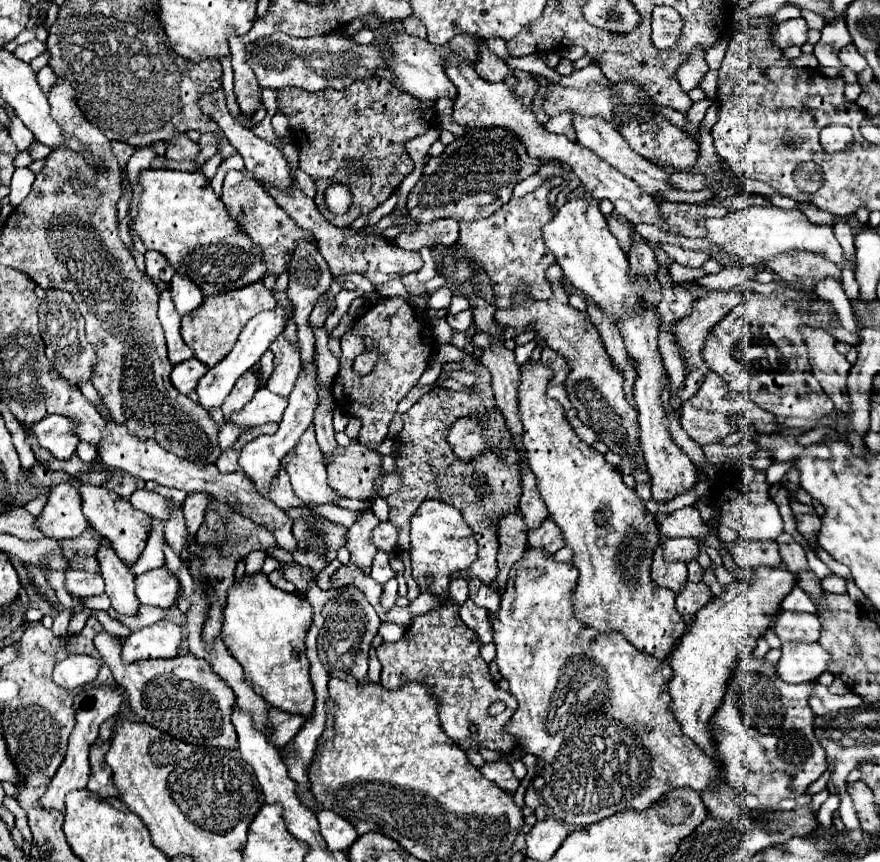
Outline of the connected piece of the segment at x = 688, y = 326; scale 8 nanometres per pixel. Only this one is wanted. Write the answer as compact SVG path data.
M731 288L731 290L709 290L707 296L695 300L695 306L693 306L693 312L679 320L679 324L675 326L675 336L677 336L677 344L681 346L683 350L683 356L685 356L685 362L687 362L687 376L685 376L685 382L681 384L681 390L679 390L679 396L681 400L687 400L691 398L703 384L703 378L705 374L709 372L707 368L707 362L703 360L703 348L705 348L705 342L707 342L707 336L711 334L711 330L715 328L715 324L719 320L723 320L723 316L727 316L727 312L731 308L735 308L737 304L745 302L751 294L747 292L739 292L739 288Z

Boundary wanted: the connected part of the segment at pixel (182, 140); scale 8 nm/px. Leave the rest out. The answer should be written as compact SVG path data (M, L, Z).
M185 134L167 140L167 158L171 160L195 160L199 156L199 144L189 140Z

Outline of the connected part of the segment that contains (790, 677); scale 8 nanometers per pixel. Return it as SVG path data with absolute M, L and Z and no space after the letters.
M785 642L781 650L783 656L777 662L777 674L789 684L817 680L831 662L831 652L819 642Z

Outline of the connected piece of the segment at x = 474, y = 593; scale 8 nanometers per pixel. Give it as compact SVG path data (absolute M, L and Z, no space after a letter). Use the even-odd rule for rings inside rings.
M475 578L469 580L469 598L475 604L487 608L489 612L495 612L499 608L499 592L495 592L489 584L483 584L481 580Z

